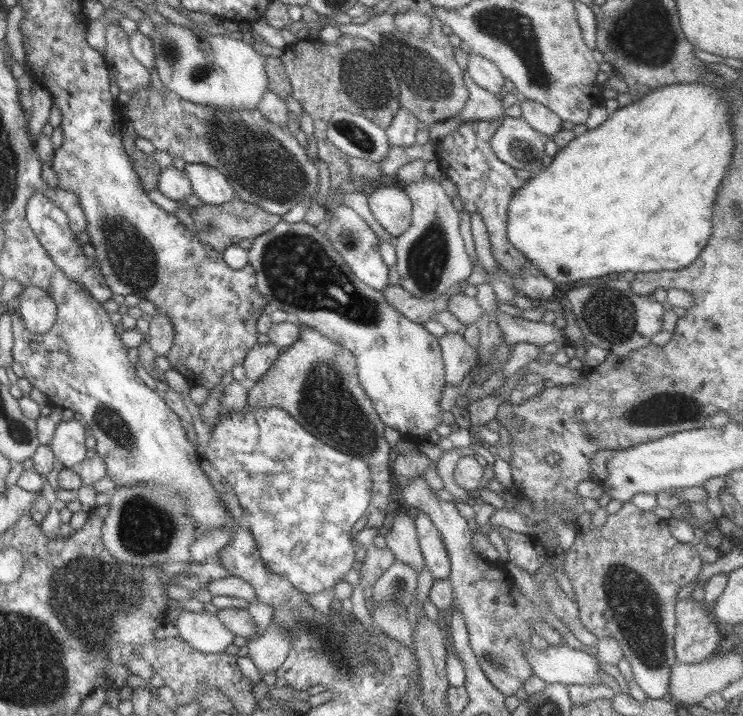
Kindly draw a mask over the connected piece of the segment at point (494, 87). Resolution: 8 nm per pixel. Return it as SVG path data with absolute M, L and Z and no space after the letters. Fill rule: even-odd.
M469 52L467 53L465 72L476 86L487 90L496 97L498 96L504 78L491 61Z

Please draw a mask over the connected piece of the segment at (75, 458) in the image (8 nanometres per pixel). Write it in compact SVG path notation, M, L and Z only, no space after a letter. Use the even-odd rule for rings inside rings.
M72 418L59 423L55 428L54 435L48 443L50 452L53 454L55 461L59 463L58 468L71 469L73 466L79 465L79 462L85 459L85 452L87 449L84 446L84 441L87 435L88 433L81 421Z

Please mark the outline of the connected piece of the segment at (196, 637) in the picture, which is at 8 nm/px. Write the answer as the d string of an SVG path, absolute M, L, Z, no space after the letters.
M183 609L175 618L175 628L181 640L206 655L223 652L234 637L217 616L206 611Z

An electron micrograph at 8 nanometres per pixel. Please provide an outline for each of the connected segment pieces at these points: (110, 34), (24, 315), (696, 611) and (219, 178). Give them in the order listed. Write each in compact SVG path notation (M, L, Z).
M119 22L107 24L104 32L105 49L102 57L106 66L114 70L117 89L121 92L131 92L136 88L148 86L149 72L131 56L128 36L120 28Z
M23 287L17 296L23 326L35 335L46 333L54 324L56 306L39 287Z
M687 597L677 600L674 606L675 626L672 638L674 660L679 663L698 663L709 658L713 650L719 646L720 634L717 630L717 623L711 616L708 606L704 600L691 600Z
M185 163L182 171L187 176L193 196L197 196L201 202L220 205L233 199L231 184L215 168L205 164Z

